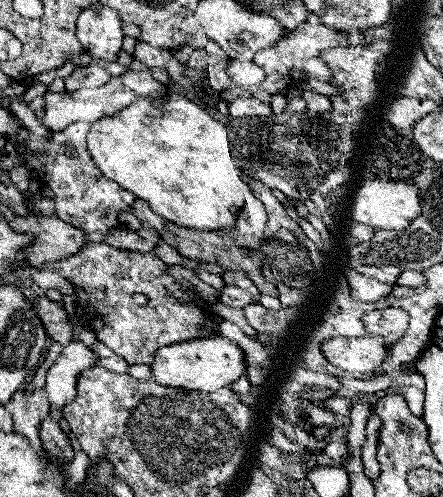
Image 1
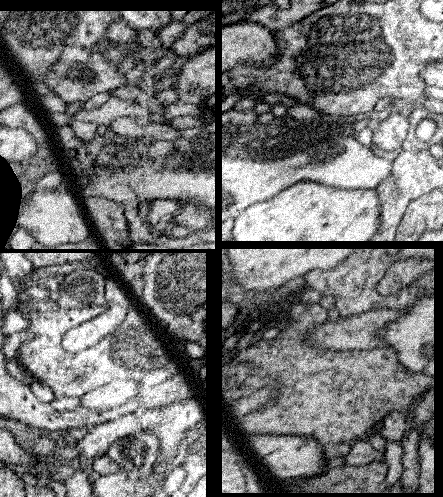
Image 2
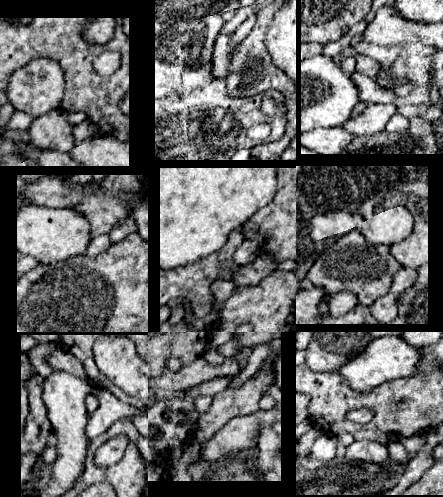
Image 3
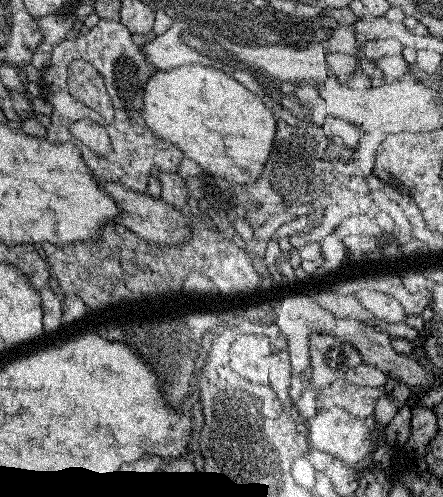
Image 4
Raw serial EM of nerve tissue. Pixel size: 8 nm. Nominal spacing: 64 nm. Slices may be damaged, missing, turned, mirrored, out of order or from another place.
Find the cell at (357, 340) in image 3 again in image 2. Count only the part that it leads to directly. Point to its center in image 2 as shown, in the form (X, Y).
(232, 7)

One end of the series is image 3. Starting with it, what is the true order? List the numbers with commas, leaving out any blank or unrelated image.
3, 1, 2, 4

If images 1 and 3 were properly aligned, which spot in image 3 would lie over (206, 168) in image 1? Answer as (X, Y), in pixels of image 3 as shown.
(166, 205)

